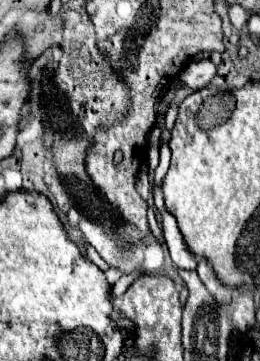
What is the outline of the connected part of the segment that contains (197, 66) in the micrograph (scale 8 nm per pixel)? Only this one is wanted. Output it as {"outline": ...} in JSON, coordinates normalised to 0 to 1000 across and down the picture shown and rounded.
{"outline":[[[785,161],[785,166],[738,166],[731,177],[715,177],[692,199],[692,222],[708,233],[723,233],[731,244],[746,249],[769,249],[785,244],[823,211],[831,211],[838,188],[831,177],[808,166],[808,161]]]}

